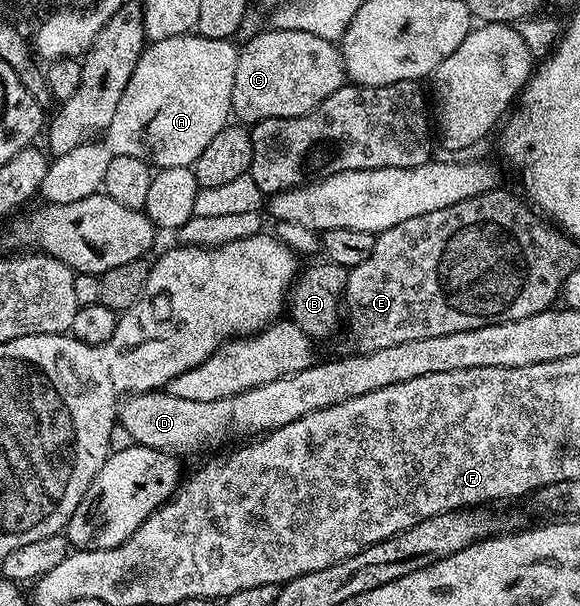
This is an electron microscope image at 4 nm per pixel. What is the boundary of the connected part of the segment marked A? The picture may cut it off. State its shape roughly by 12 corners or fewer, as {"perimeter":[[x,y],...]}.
{"perimeter":[[147,44],[100,141],[50,159],[41,198],[99,194],[112,157],[193,168],[232,119],[239,52]]}

